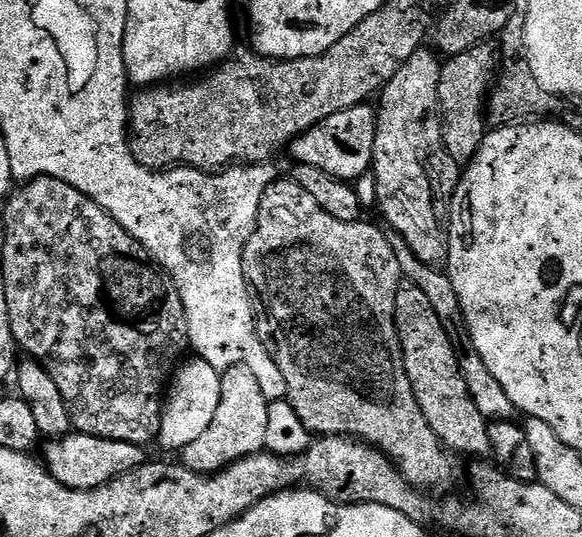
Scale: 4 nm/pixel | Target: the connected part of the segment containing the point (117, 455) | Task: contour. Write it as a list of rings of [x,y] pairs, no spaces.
[[[81,433],[64,435],[60,439],[49,440],[45,445],[47,447],[44,466],[50,470],[52,477],[56,477],[56,481],[60,481],[60,485],[77,491],[96,489],[100,485],[142,466],[148,459],[148,455],[142,452],[145,450],[139,444]]]

